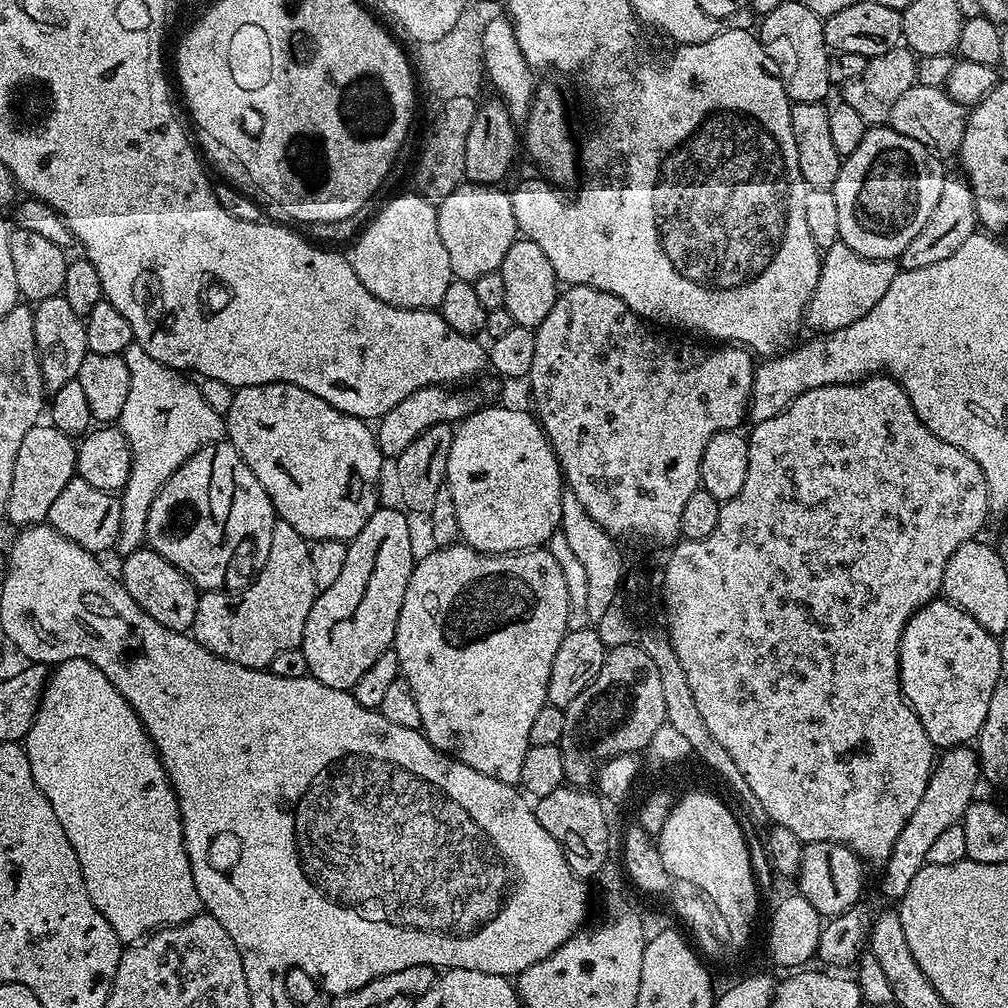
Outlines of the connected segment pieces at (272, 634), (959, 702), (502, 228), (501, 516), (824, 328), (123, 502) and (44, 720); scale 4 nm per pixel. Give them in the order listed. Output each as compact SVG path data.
M277 519L270 550L262 564L264 569L256 581L237 596L231 596L228 590L201 591L190 632L214 656L238 662L238 666L264 670L282 650L303 645L306 618L310 618L310 606L314 606L318 590L310 570L309 541L290 522Z
M937 598L922 605L904 628L904 637L900 639L900 689L914 714L918 714L922 730L926 730L930 742L937 749L958 748L979 737L999 673L999 639L978 626L966 610L954 606L949 600Z
M465 182L439 201L438 234L442 234L442 246L446 246L455 279L473 281L482 278L482 274L499 272L506 250L518 239L512 197L502 189Z
M481 406L459 421L454 428L454 442L450 442L446 486L454 498L461 541L479 552L507 554L542 548L561 527L566 485L556 452L531 411Z
M839 242L823 249L818 274L818 286L814 286L814 294L810 298L808 308L804 311L804 324L812 327L816 334L842 330L868 314L878 306L882 294L890 290L890 282L894 282L898 268L890 260L871 260L859 256L850 246Z
M132 343L123 355L126 366L130 370L130 394L126 394L126 406L122 406L122 414L118 421L118 427L128 439L128 445L132 451L132 465L130 466L130 478L122 489L120 496L120 509L122 510L122 522L120 523L120 538L118 548L121 553L137 552L146 544L146 518L150 514L150 502L162 490L162 486L176 473L194 453L207 444L223 441L226 436L226 420L208 405L208 400L191 384L187 375L181 374L175 368L169 368L167 364L158 362L142 350L138 343Z
M67 660L51 669L32 729L23 741L38 790L46 794L62 822L86 882L90 902L110 922L122 942L135 942L157 928L181 924L201 915L202 905L184 845L180 807L164 763L138 714L114 690L114 682L84 660Z

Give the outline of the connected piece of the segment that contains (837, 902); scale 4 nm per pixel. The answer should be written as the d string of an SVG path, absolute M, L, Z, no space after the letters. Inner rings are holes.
M807 842L804 845L802 862L800 863L800 874L798 883L800 883L800 892L803 903L814 906L814 910L820 912L821 917L831 918L840 916L846 910L857 907L861 903L860 891L864 888L864 868L865 861L861 860L852 849L838 842Z

